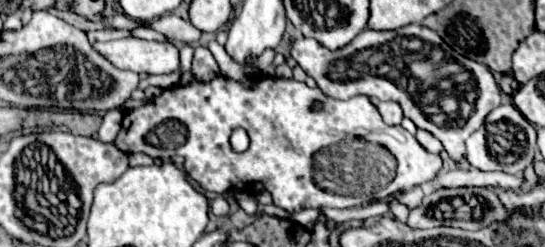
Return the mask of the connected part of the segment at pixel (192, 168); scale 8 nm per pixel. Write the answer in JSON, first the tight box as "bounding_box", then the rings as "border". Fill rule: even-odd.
{"bounding_box":[114,74,442,214],"border":[[[262,74],[252,80],[250,88],[240,80],[230,80],[224,76],[216,76],[210,82],[192,82],[188,86],[168,88],[148,104],[124,114],[114,146],[126,154],[142,152],[152,158],[168,158],[168,152],[180,154],[186,160],[186,174],[204,190],[226,194],[228,190],[238,188],[246,190],[248,194],[256,194],[260,188],[264,188],[272,194],[274,204],[288,210],[290,214],[304,208],[362,206],[372,200],[382,200],[418,184],[430,182],[442,170],[442,158],[438,154],[426,154],[420,142],[402,126],[388,126],[368,96],[332,100],[326,98],[318,86],[310,88],[306,82],[296,82],[292,78],[282,80]],[[314,100],[324,104],[320,112],[310,110]],[[234,128],[244,128],[250,136],[250,148],[242,154],[236,154],[228,142]],[[428,156],[432,158],[430,166],[424,164],[424,158],[428,162]]]}

